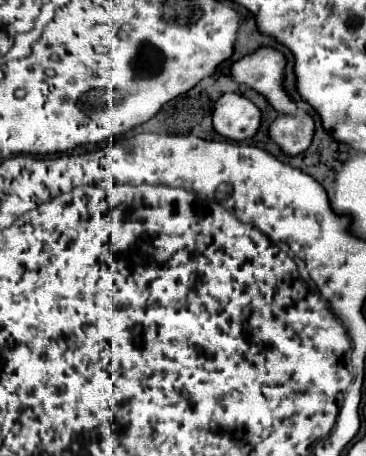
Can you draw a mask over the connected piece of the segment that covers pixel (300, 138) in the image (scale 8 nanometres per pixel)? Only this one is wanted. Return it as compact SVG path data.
M278 116L270 128L270 138L280 146L280 150L288 156L296 156L304 152L314 134L314 122L310 116Z

